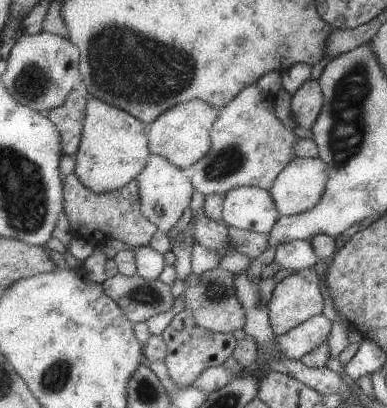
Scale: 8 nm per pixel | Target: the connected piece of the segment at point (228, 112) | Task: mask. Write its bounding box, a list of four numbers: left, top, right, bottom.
[189,83,297,196]

